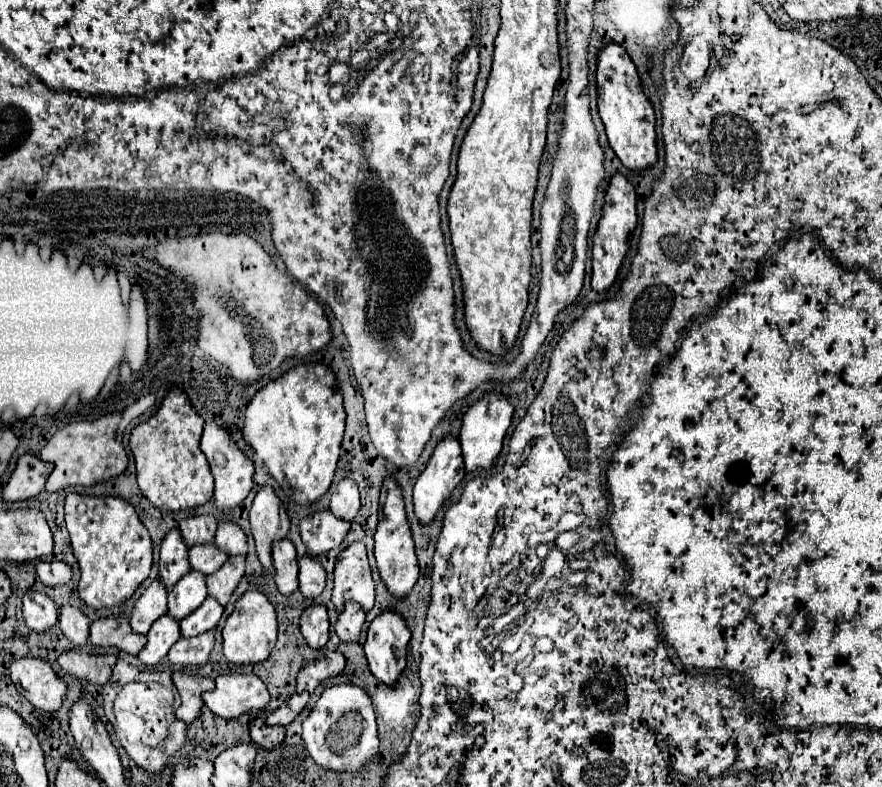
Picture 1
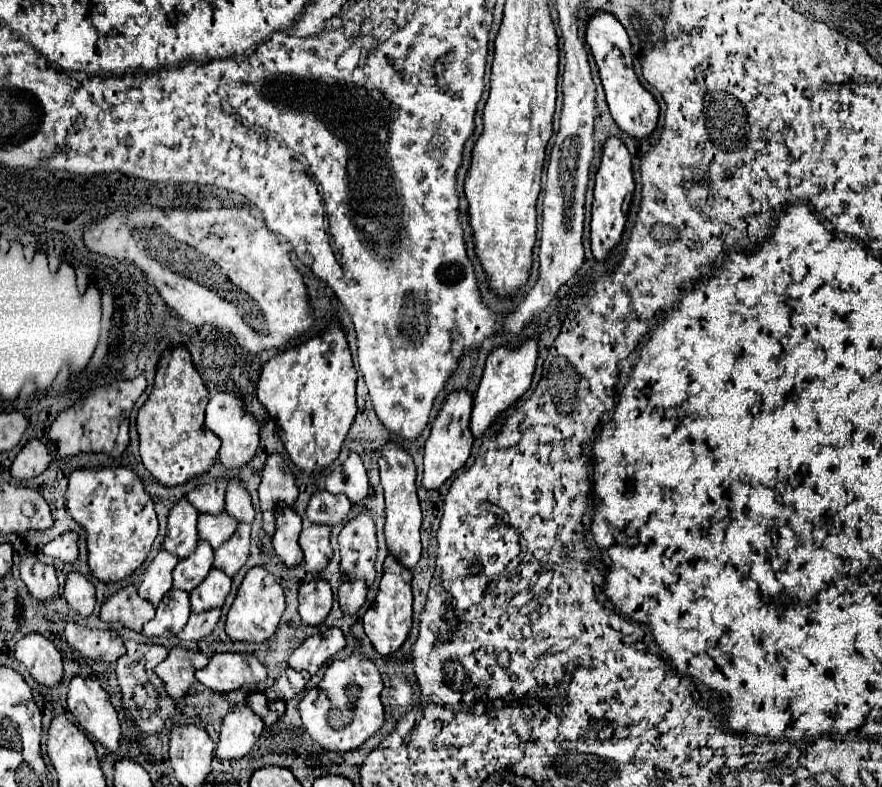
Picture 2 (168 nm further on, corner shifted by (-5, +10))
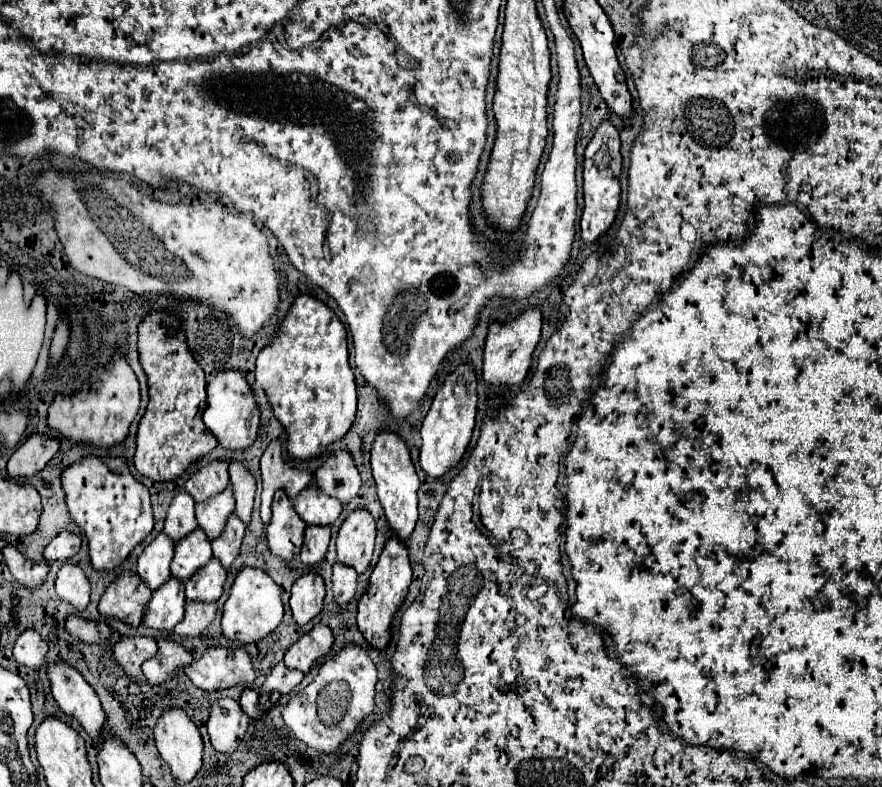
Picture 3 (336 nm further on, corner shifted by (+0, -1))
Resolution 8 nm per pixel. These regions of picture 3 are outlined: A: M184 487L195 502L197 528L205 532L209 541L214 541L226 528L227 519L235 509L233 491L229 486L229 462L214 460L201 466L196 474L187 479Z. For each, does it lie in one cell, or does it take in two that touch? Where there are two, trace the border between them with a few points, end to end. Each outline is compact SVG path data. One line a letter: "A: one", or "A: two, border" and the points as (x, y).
A: two, border (229, 486), (212, 496), (195, 504)

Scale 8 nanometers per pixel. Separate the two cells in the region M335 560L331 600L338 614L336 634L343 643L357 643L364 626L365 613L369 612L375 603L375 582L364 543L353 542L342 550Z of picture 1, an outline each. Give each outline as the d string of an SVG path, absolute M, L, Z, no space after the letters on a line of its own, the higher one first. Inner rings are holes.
M353 542L335 559L332 603L339 615L345 604L354 602L364 613L375 603L375 582L363 542Z
M354 602L345 604L345 610L338 615L336 634L343 643L357 643L364 626L365 613Z

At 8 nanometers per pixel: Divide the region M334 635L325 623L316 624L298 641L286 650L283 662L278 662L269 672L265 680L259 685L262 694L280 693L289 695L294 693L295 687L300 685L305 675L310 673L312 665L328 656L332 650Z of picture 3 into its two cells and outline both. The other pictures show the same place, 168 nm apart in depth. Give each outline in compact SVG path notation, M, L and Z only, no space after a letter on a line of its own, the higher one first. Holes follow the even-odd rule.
M326 623L316 624L286 650L283 664L285 664L286 668L308 675L310 669L312 669L312 665L318 659L330 654L333 643L334 635L330 627Z
M278 662L259 685L259 691L262 694L289 695L294 693L295 687L300 685L304 676L304 673L286 668L283 662Z

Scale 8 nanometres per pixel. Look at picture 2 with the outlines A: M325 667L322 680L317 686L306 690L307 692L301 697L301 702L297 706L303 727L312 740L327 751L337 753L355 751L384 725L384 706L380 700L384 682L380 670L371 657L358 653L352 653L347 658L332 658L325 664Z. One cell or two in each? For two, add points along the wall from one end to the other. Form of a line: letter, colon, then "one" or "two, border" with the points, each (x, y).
A: one

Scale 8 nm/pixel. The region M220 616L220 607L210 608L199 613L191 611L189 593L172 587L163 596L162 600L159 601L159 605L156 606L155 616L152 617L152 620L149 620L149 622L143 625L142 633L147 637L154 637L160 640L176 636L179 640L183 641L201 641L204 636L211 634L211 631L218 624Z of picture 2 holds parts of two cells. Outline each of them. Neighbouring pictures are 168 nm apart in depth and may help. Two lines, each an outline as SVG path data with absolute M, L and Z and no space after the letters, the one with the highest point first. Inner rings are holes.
M172 587L159 601L152 620L143 625L142 633L160 640L177 636L187 624L189 615L191 615L189 593Z
M220 607L210 608L199 613L191 611L187 624L177 633L176 637L183 641L201 641L204 636L211 634L219 622L220 616Z

